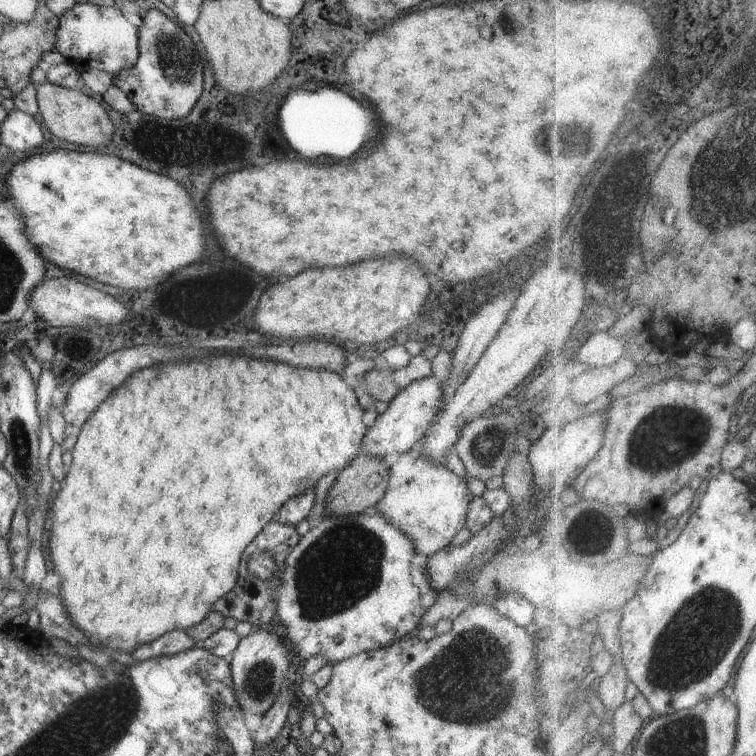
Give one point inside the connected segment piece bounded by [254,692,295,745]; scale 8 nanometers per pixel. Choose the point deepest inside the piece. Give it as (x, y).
(274, 719)

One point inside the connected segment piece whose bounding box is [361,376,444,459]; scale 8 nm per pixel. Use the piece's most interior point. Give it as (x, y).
(400, 427)

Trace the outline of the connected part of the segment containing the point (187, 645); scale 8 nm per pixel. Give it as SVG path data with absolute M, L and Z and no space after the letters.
M173 630L139 646L129 655L136 662L140 662L149 658L180 654L194 647L198 647L198 642L191 636L188 636L183 630Z

